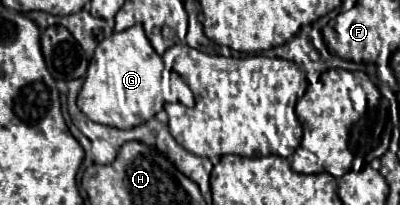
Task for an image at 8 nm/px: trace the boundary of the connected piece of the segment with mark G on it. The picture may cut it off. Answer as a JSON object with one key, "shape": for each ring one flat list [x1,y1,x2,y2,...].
{"shape":[[140,23,120,33,112,33,98,43,78,93,78,107,88,119,116,129,132,129,154,117,167,103,194,107,196,102,182,77,164,68,162,57,150,45]]}

